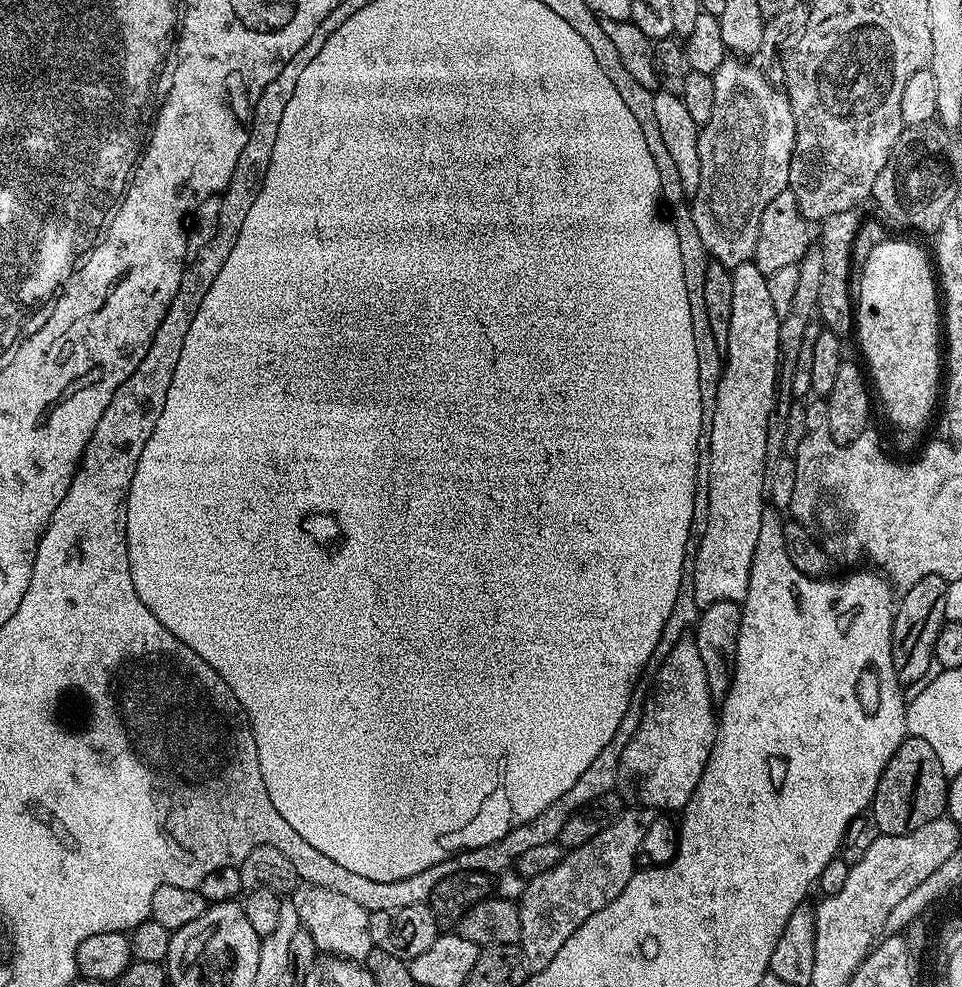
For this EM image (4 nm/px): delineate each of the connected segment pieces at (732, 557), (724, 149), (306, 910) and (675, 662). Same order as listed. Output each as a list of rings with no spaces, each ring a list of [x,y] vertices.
[[[740,268],[736,276],[736,313],[734,314],[734,331],[732,338],[732,356],[729,361],[728,374],[724,384],[721,384],[720,405],[716,415],[716,429],[711,436],[706,451],[706,468],[708,466],[708,525],[700,536],[700,545],[695,545],[696,561],[690,564],[690,581],[693,584],[694,602],[698,609],[703,610],[716,602],[734,602],[740,604],[748,599],[750,586],[750,566],[756,560],[756,547],[758,546],[758,530],[762,530],[762,514],[766,511],[766,430],[772,408],[777,407],[776,401],[776,375],[780,372],[780,324],[781,317],[774,314],[774,306],[770,303],[770,286],[766,273],[758,268]]]
[[[725,58],[718,70],[711,73],[714,110],[708,123],[699,129],[700,181],[696,195],[690,200],[694,226],[698,226],[702,246],[706,246],[713,261],[724,260],[726,264],[736,264],[745,256],[755,257],[762,210],[766,210],[770,201],[788,188],[788,179],[793,172],[792,155],[796,149],[794,110],[787,95],[777,85],[776,89],[758,69],[739,62],[736,58]]]
[[[312,886],[307,890],[309,892],[298,900],[300,922],[303,931],[310,934],[317,953],[364,962],[373,948],[368,909],[354,902],[354,898],[346,898],[346,894],[338,894],[329,888]]]
[[[683,638],[674,646],[674,650],[665,657],[665,662],[654,678],[653,689],[646,699],[647,711],[640,734],[619,749],[616,761],[617,776],[615,787],[625,801],[636,806],[654,808],[672,812],[682,810],[686,802],[692,800],[692,795],[700,785],[702,770],[706,770],[706,762],[712,753],[716,741],[718,727],[718,708],[712,699],[712,691],[706,682],[706,666],[702,666],[702,654],[698,654],[695,639]]]

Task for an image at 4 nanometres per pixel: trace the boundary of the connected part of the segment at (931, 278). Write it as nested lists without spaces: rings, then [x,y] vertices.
[[[887,238],[880,243],[875,243],[872,248],[869,248],[869,250],[866,252],[866,255],[863,257],[864,260],[864,269],[860,272],[860,298],[858,294],[858,299],[855,301],[854,304],[854,311],[855,311],[855,335],[858,337],[860,335],[860,348],[862,351],[864,351],[864,360],[866,363],[868,363],[867,371],[870,373],[870,380],[871,383],[874,385],[874,392],[875,395],[878,397],[880,395],[880,400],[882,403],[884,403],[884,412],[886,415],[888,415],[888,420],[892,424],[897,424],[900,428],[905,428],[906,431],[912,432],[915,430],[915,428],[920,428],[923,426],[924,423],[927,422],[928,419],[932,416],[932,411],[937,411],[938,408],[938,397],[941,395],[942,392],[942,304],[941,301],[938,299],[938,280],[937,277],[934,275],[934,264],[933,261],[930,259],[929,253],[928,256],[926,253],[923,252],[922,249],[919,248],[916,244],[911,244],[908,240],[893,240],[893,238]]]

